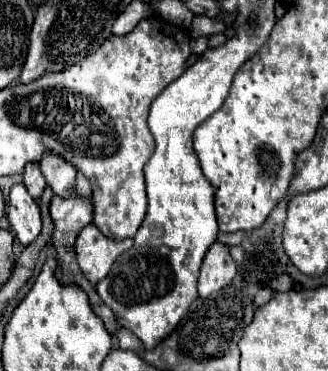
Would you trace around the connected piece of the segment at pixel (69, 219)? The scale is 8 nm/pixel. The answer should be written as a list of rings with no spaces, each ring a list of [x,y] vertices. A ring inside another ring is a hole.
[[[55,195],[55,197],[51,199],[51,217],[53,217],[53,221],[55,221],[53,245],[57,247],[57,271],[55,271],[55,273],[57,273],[57,279],[59,279],[61,283],[75,283],[75,285],[79,285],[79,287],[85,289],[85,293],[89,295],[89,301],[91,301],[93,311],[103,319],[107,331],[109,331],[111,335],[115,335],[115,333],[121,329],[121,325],[119,325],[117,321],[113,321],[113,311],[111,311],[107,305],[101,303],[101,299],[97,297],[95,285],[85,279],[85,275],[81,273],[81,269],[79,269],[79,265],[77,265],[77,257],[75,257],[75,239],[79,237],[79,233],[81,233],[83,227],[87,227],[87,225],[93,223],[93,215],[95,215],[93,211],[95,211],[95,209],[93,209],[91,199],[81,197],[81,195],[77,195],[77,197],[57,197],[57,195]]]

